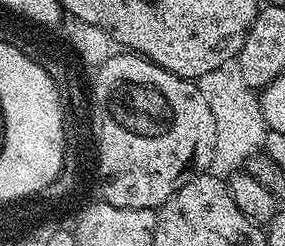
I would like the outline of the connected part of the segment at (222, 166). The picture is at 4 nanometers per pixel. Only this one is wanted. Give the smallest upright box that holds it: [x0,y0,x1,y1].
[196,67,268,175]

